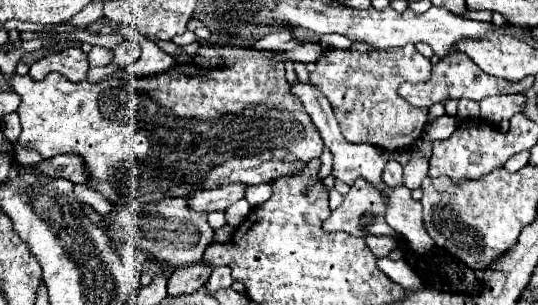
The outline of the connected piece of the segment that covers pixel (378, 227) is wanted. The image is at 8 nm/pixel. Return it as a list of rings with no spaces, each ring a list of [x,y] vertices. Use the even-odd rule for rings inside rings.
[[[358,179],[350,187],[346,201],[322,223],[322,229],[328,233],[344,231],[354,237],[394,235],[392,227],[384,221],[386,207],[384,195],[370,183]]]

